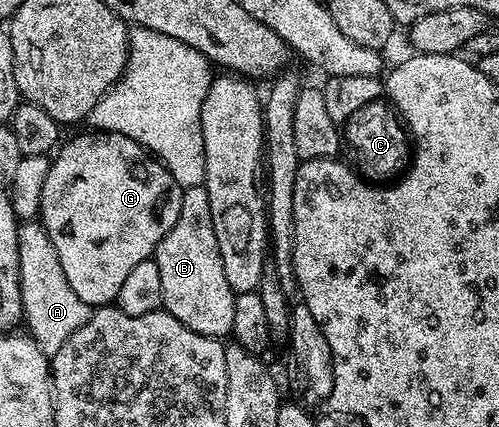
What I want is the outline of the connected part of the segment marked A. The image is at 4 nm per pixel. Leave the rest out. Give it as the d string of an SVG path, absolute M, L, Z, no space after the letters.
M23 220L18 227L20 239L20 295L22 296L22 315L28 335L44 351L44 355L52 358L84 323L88 323L92 306L84 303L76 291L72 291L68 283L68 275L64 275L64 267L60 267L60 255L56 255L56 247L52 247L52 239L48 239L48 231L41 220Z

